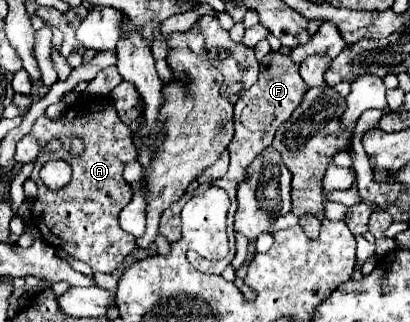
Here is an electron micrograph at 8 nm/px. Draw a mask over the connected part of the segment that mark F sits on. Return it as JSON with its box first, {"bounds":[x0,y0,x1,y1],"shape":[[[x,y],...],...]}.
{"bounds":[215,53,307,253],"shape":[[[269,53],[269,55],[265,55],[265,57],[263,57],[263,59],[261,59],[261,61],[259,61],[259,65],[261,65],[261,73],[259,73],[259,81],[257,81],[257,83],[255,83],[255,85],[253,85],[253,87],[251,87],[251,89],[247,89],[247,91],[245,91],[245,93],[243,93],[243,95],[241,95],[241,97],[239,97],[239,99],[237,99],[237,103],[235,103],[235,135],[233,135],[233,139],[231,139],[231,143],[229,143],[229,155],[231,155],[231,165],[229,165],[229,171],[227,171],[227,175],[223,175],[223,177],[221,177],[221,179],[217,179],[217,181],[215,181],[215,185],[217,185],[217,187],[221,187],[221,189],[225,189],[225,191],[227,191],[227,193],[229,193],[229,197],[231,197],[231,209],[229,209],[228,214],[227,214],[227,225],[233,225],[233,235],[231,235],[231,229],[229,229],[229,227],[227,227],[227,234],[229,237],[229,251],[231,251],[231,243],[233,243],[233,245],[235,245],[235,253],[236,253],[236,241],[235,241],[235,236],[234,236],[234,216],[237,211],[237,187],[239,187],[239,183],[241,183],[241,181],[243,181],[243,179],[245,179],[245,177],[247,177],[247,167],[249,167],[249,165],[251,165],[251,163],[253,163],[253,159],[255,159],[255,157],[257,157],[257,155],[261,155],[261,153],[263,153],[263,149],[267,149],[267,147],[269,147],[269,145],[271,145],[271,141],[273,141],[273,137],[275,137],[275,131],[277,131],[277,129],[279,129],[279,125],[283,125],[283,123],[285,123],[285,121],[287,121],[287,119],[289,119],[289,117],[291,117],[291,113],[293,113],[293,111],[295,111],[295,109],[297,109],[297,107],[299,107],[299,105],[301,105],[301,101],[303,101],[303,95],[305,95],[305,91],[307,91],[307,89],[305,89],[305,83],[303,83],[303,81],[301,81],[301,75],[299,75],[299,73],[297,73],[297,69],[299,69],[299,65],[295,65],[295,63],[293,63],[293,61],[289,61],[289,57],[287,57],[287,55],[281,55],[281,53]]]}

